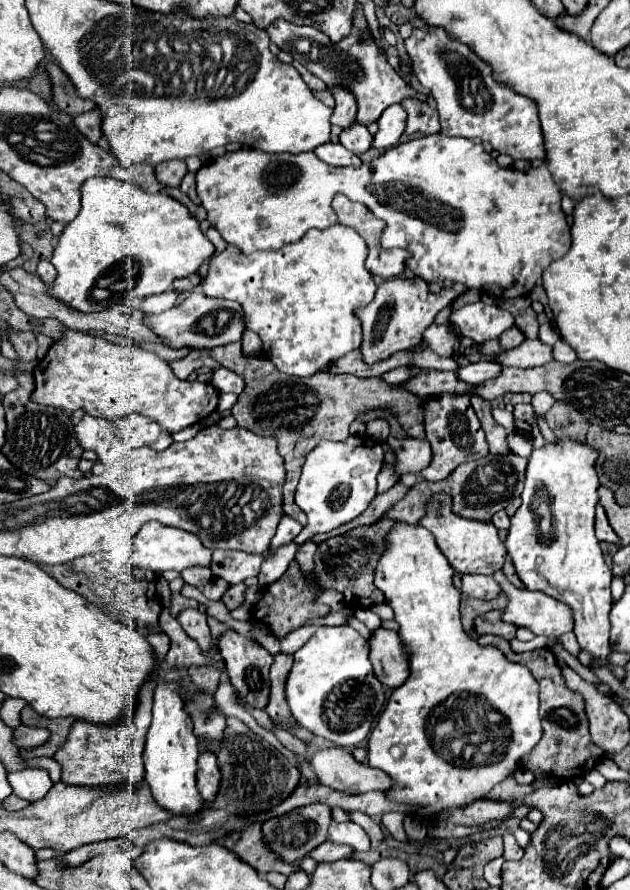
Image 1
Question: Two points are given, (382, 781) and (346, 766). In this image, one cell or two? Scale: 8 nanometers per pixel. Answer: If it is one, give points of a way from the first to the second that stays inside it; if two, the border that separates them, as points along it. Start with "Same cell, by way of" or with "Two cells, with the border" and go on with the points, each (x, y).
Same cell, by way of (363, 779)

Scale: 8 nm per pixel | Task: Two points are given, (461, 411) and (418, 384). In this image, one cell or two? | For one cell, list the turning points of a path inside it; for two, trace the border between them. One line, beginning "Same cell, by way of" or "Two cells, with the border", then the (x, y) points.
Two cells, with the border (428, 399), (446, 393), (454, 395), (469, 394)

